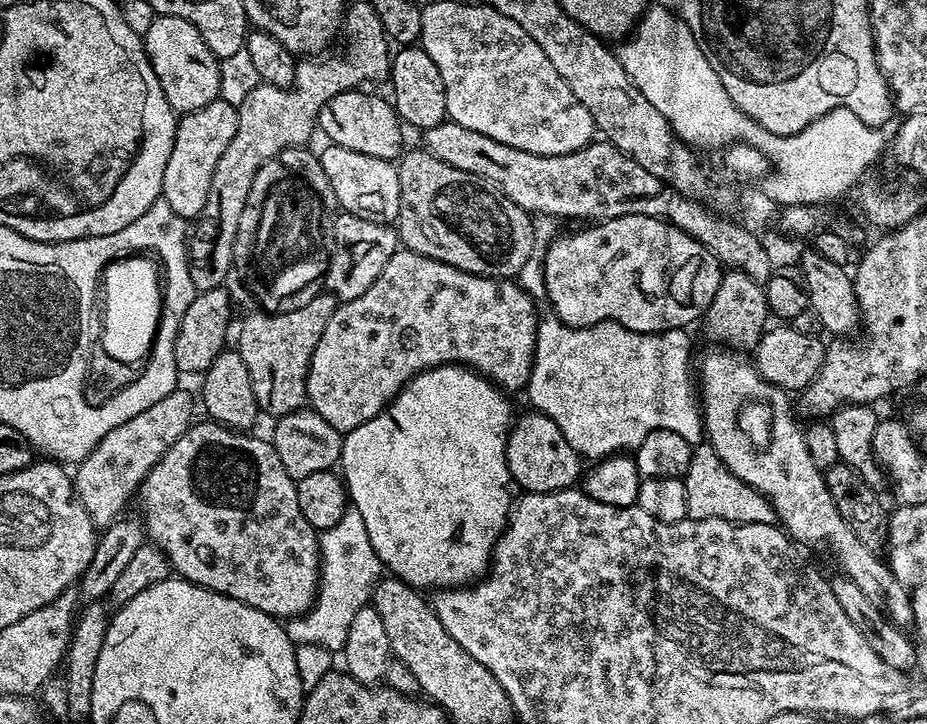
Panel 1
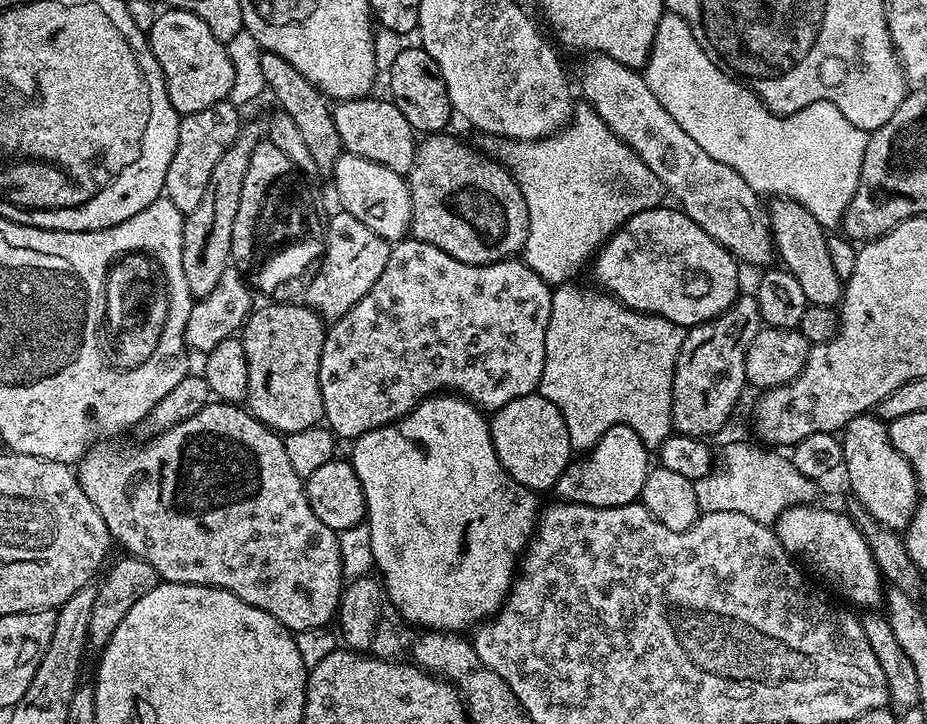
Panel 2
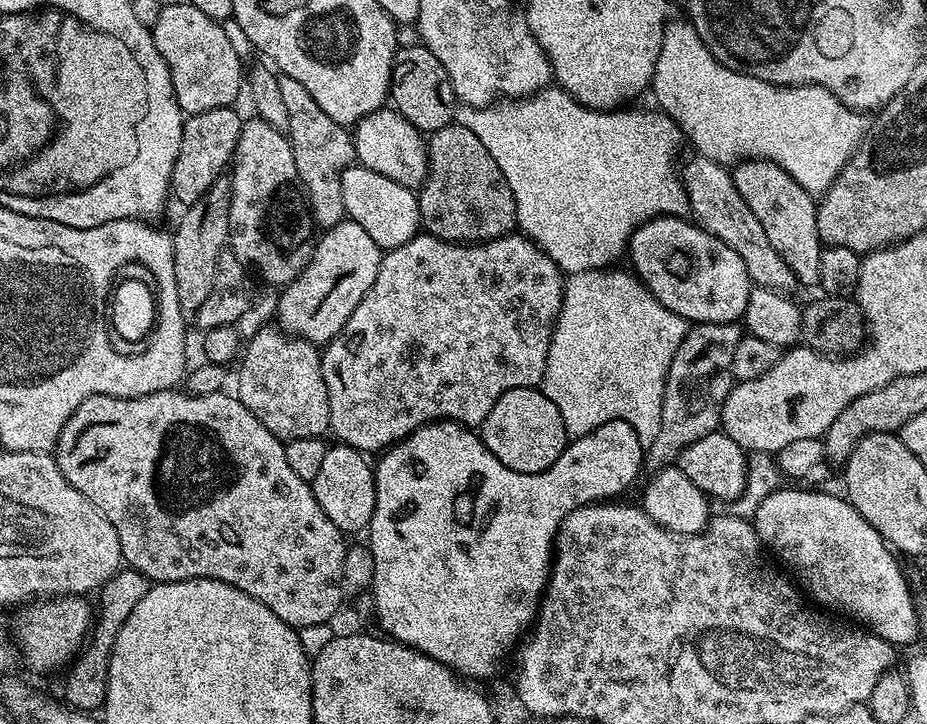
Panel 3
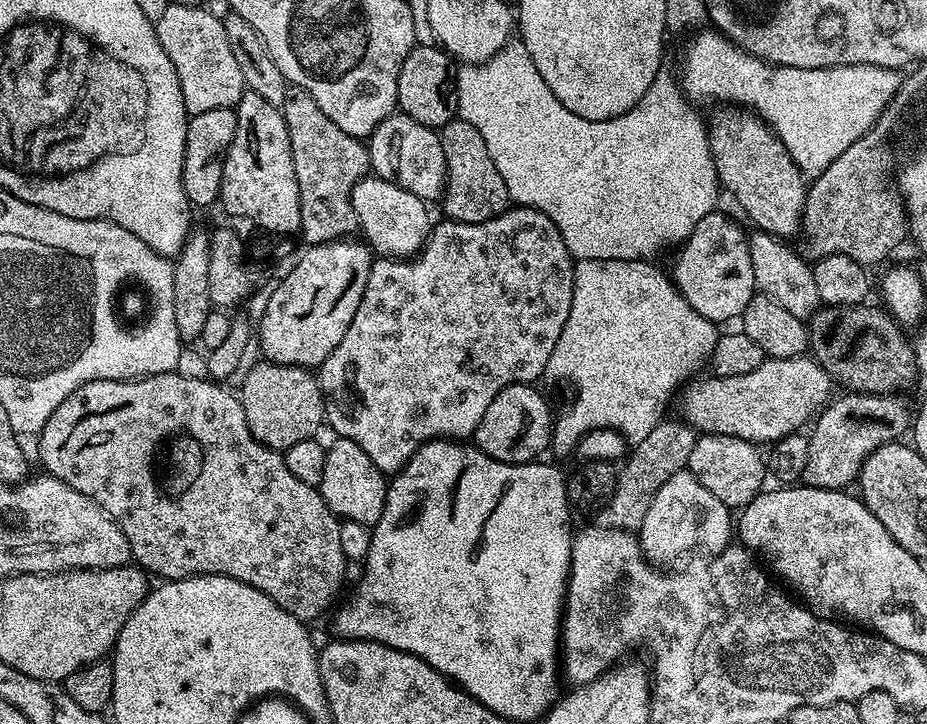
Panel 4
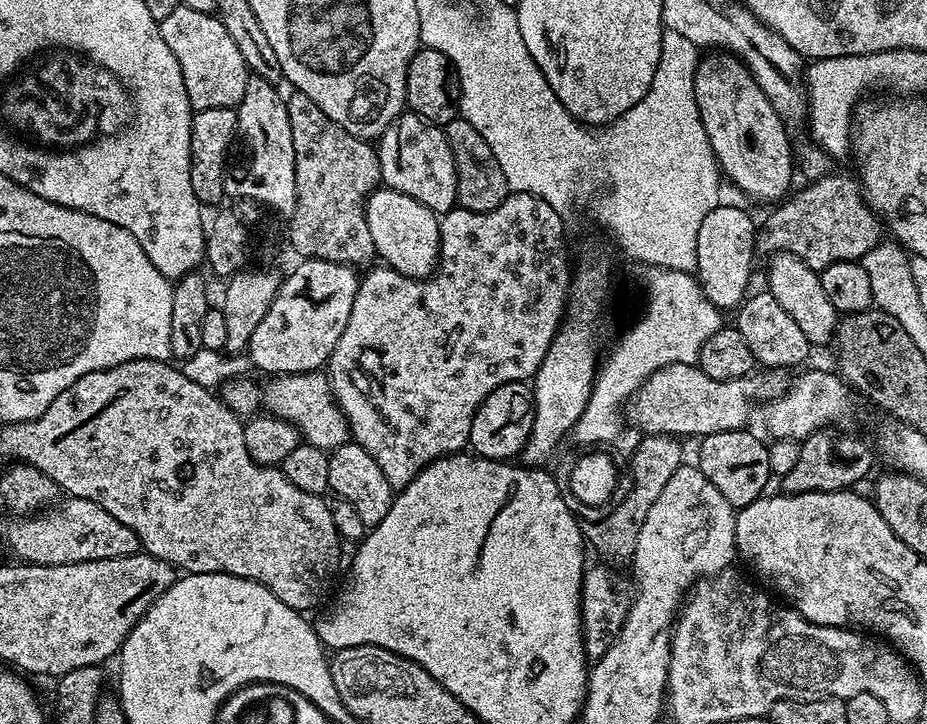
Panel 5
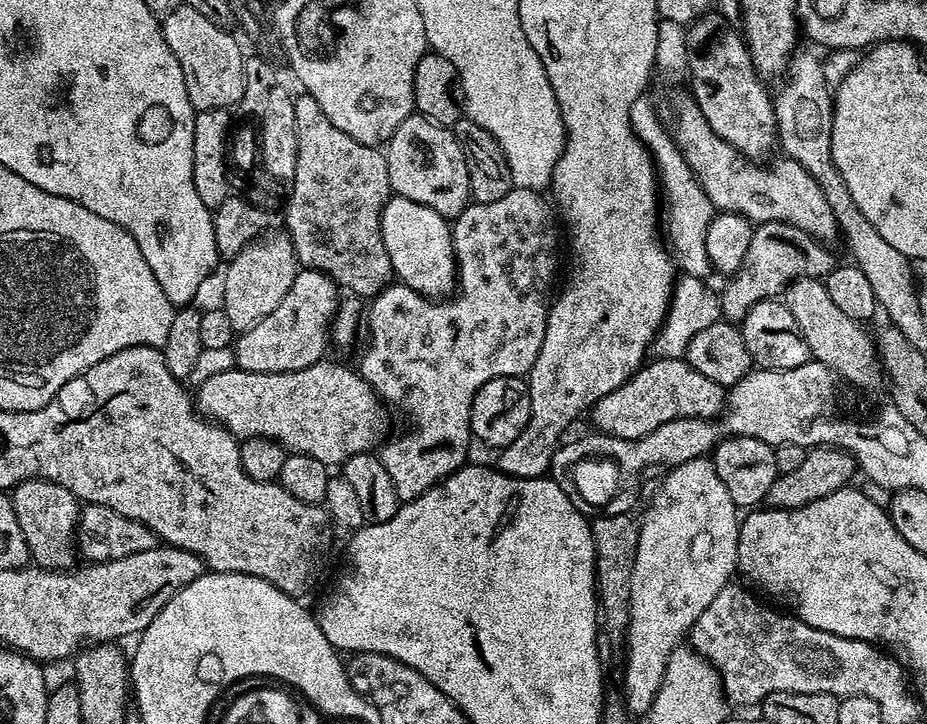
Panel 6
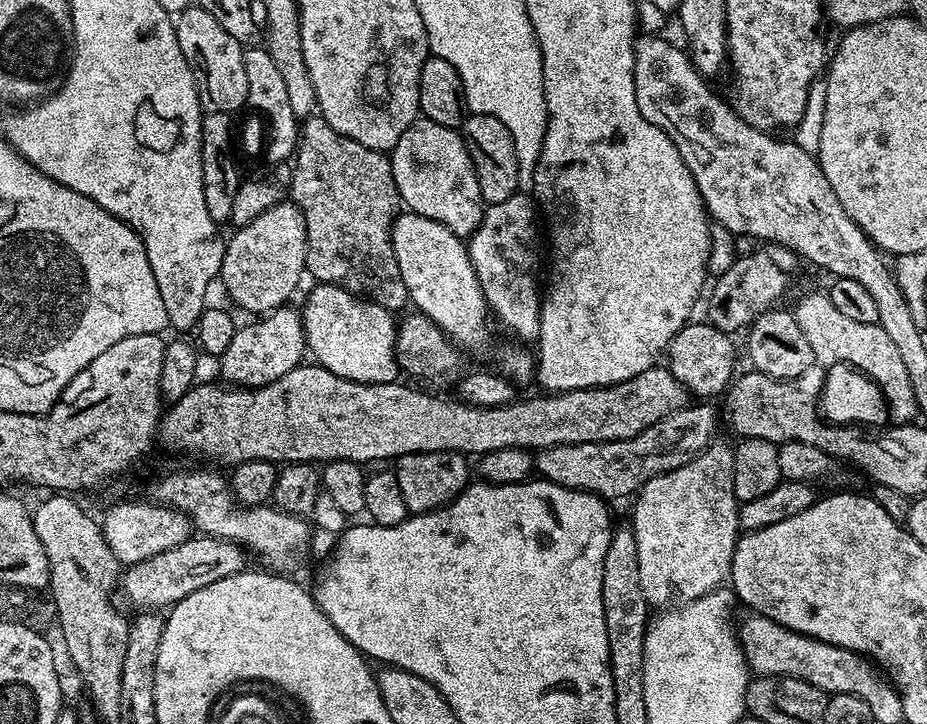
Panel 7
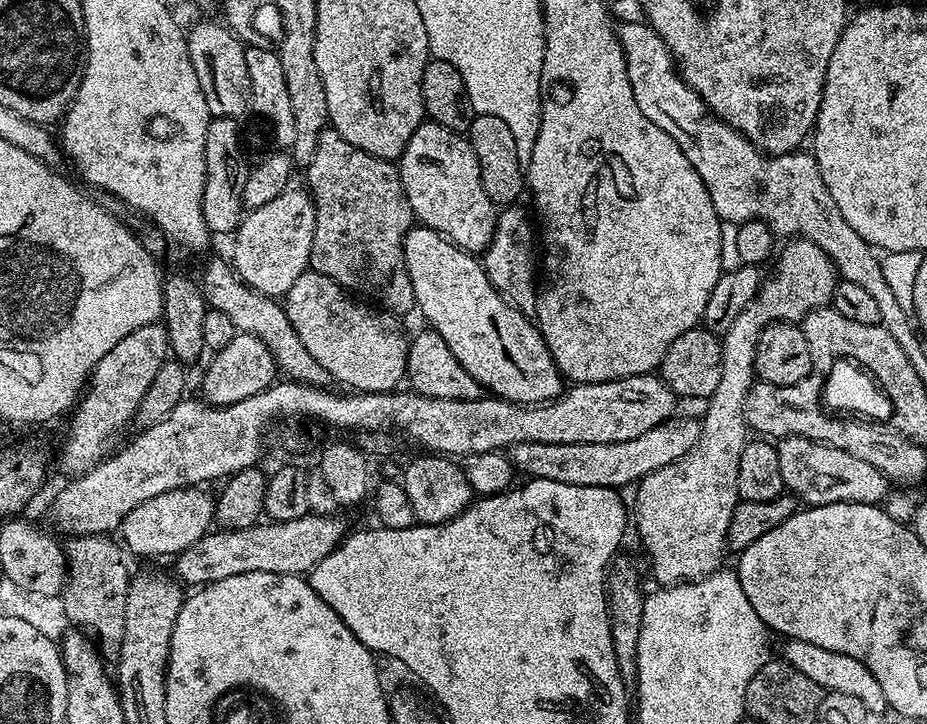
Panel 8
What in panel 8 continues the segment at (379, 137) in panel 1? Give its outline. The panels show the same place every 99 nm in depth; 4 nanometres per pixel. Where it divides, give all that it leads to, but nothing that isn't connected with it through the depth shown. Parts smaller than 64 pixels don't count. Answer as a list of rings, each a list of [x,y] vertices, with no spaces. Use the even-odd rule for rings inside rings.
[[[425,119],[410,134],[406,150],[398,161],[402,190],[412,207],[413,217],[423,227],[432,228],[464,252],[483,253],[494,234],[497,205],[482,186],[482,170],[472,149],[472,143],[461,133]]]

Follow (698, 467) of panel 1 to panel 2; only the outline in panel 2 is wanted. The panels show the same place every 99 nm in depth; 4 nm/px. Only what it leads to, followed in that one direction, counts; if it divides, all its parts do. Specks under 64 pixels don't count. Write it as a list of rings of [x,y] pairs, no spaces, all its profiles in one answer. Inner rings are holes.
[[[736,440],[728,443],[722,450],[722,466],[714,468],[711,472],[703,475],[702,478],[693,481],[694,494],[701,513],[721,512],[729,510],[730,513],[745,514],[748,518],[753,518],[756,522],[766,525],[773,525],[781,513],[794,505],[811,504],[817,505],[821,500],[823,485],[804,474],[798,473],[792,460],[787,456],[782,456],[781,451],[765,448],[762,446],[752,446]]]

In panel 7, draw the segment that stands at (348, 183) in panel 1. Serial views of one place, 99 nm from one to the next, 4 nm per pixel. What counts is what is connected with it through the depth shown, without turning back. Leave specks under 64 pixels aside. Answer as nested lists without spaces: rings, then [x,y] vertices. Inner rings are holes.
[[[404,210],[396,217],[396,221],[392,227],[392,245],[394,246],[394,254],[398,258],[398,270],[402,270],[402,282],[406,282],[408,299],[413,305],[416,303],[415,311],[421,316],[428,316],[431,318],[432,321],[444,331],[444,335],[457,345],[463,346],[463,344],[465,344],[468,348],[478,347],[479,344],[488,336],[488,316],[490,320],[490,309],[488,307],[488,299],[485,298],[482,286],[478,282],[478,274],[474,274],[474,266],[470,262],[470,254],[468,253],[467,243],[465,243],[461,237],[453,234],[452,231],[445,226],[445,224],[439,224],[430,218],[422,218],[418,214]]]

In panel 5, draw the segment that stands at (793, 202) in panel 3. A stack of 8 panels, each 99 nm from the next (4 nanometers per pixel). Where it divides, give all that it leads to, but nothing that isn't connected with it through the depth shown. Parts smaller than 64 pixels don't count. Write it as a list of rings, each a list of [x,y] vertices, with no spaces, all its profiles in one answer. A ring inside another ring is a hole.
[[[724,54],[721,60],[701,59],[696,66],[694,94],[698,102],[702,126],[710,138],[712,152],[716,155],[716,163],[722,169],[723,175],[727,179],[729,176],[746,195],[753,196],[756,200],[779,201],[785,195],[783,192],[792,184],[794,144],[793,141],[788,141],[789,129],[780,120],[774,106],[770,106],[766,94],[762,94],[751,72],[732,54]]]

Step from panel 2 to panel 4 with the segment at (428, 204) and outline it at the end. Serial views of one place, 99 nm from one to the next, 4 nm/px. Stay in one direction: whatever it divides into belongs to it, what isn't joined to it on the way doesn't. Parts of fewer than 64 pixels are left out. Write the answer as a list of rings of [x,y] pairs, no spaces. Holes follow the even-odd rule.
[[[459,118],[444,125],[439,133],[448,171],[442,197],[443,215],[450,220],[477,224],[506,211],[510,207],[506,182],[502,174],[498,174],[498,166],[494,166],[494,158],[490,158],[490,150],[486,150],[482,134],[478,134],[470,122]]]

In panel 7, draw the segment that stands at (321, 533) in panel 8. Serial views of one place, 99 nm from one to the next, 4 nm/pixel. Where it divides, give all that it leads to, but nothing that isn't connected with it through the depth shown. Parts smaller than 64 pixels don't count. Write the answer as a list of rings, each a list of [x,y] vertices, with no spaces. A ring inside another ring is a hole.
[[[193,534],[182,546],[174,546],[174,550],[162,550],[154,558],[127,565],[122,572],[122,592],[124,588],[125,598],[136,610],[168,610],[182,598],[194,594],[194,590],[245,571],[244,555],[245,549],[239,544],[219,540],[217,536]]]

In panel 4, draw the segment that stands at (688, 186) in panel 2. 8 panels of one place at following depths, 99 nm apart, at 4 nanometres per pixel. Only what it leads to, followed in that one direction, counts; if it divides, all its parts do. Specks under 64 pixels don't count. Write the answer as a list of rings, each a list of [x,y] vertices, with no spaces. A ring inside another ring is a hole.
[[[753,231],[748,236],[750,260],[753,262],[755,287],[766,298],[778,302],[794,318],[807,321],[821,307],[818,289],[814,283],[812,264],[799,251],[791,252],[783,239],[774,237],[768,232]]]

